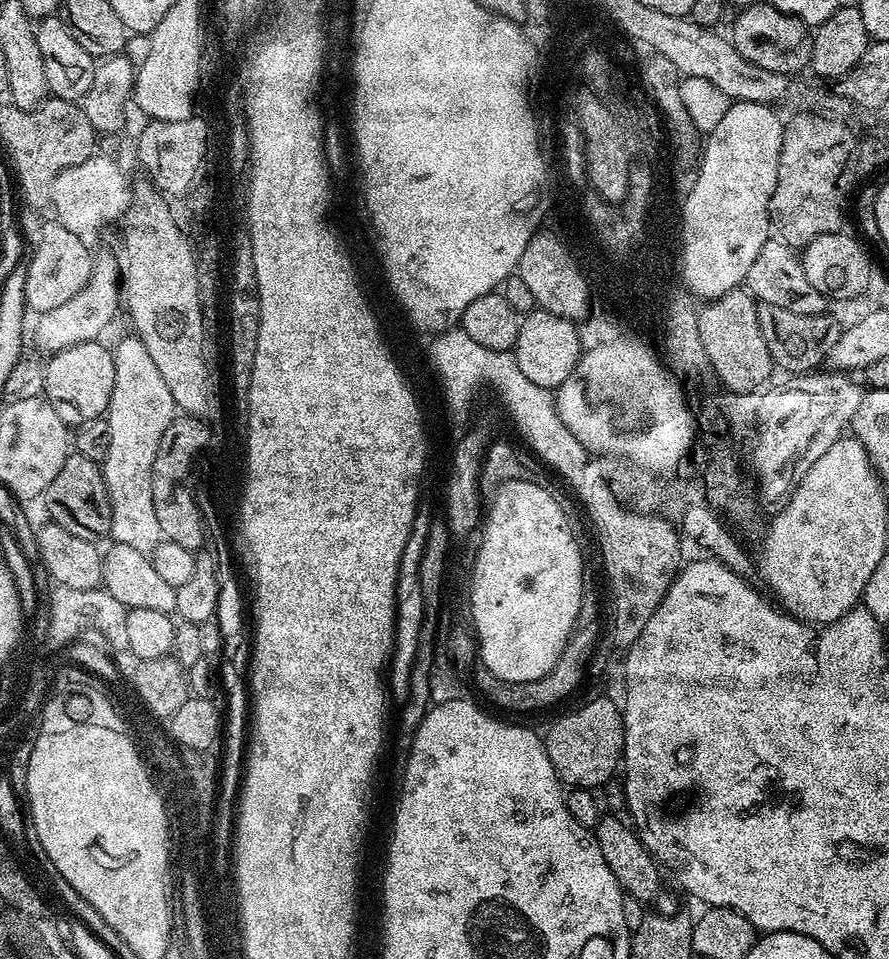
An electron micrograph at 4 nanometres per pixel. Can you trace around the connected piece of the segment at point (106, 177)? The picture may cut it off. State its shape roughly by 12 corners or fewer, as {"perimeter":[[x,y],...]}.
{"perimeter":[[94,154],[59,172],[55,219],[85,242],[123,221],[127,174]]}

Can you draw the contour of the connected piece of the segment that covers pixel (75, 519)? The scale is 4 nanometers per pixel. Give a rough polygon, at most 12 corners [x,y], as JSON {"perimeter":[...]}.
{"perimeter":[[69,454],[42,495],[50,520],[99,541],[112,527],[97,461]]}

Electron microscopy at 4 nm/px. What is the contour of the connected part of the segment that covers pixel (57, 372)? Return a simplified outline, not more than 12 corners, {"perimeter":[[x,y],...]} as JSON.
{"perimeter":[[97,341],[51,355],[43,398],[67,426],[107,413],[114,356]]}

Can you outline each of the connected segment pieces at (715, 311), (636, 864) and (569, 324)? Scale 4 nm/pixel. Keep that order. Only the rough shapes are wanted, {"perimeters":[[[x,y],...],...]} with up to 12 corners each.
{"perimeters":[[[738,287],[700,320],[716,369],[762,382],[773,362],[758,304]],[[601,815],[594,829],[621,888],[661,916],[681,911],[635,827]],[[533,310],[514,355],[536,386],[556,390],[579,369],[579,327]]]}

